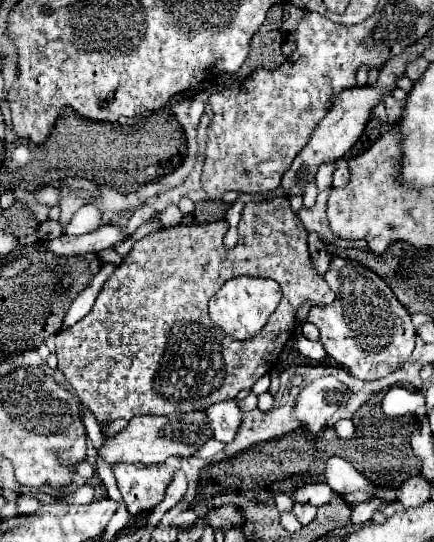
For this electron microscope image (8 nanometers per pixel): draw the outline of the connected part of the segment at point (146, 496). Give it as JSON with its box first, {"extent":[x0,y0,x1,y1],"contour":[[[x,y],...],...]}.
{"extent":[112,458,180,514],"contour":[[[168,458],[164,464],[158,466],[142,464],[112,466],[118,490],[130,514],[154,510],[164,500],[166,488],[172,482],[176,470],[180,470],[178,458]]]}

